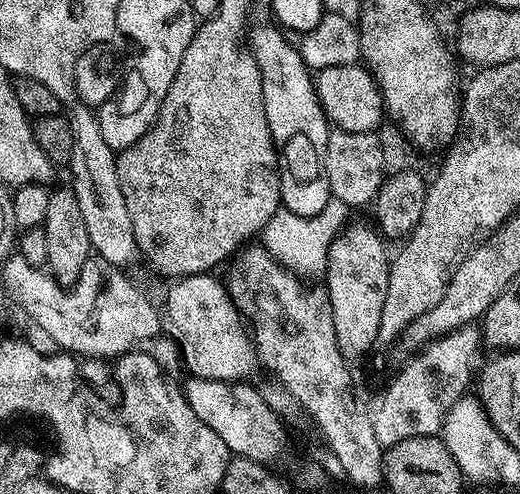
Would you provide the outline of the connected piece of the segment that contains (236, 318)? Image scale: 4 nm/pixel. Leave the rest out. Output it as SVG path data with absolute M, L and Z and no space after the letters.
M197 273L191 277L179 277L171 285L174 286L166 297L166 321L170 324L171 335L182 348L182 361L190 368L189 372L193 376L209 381L242 383L250 379L254 372L259 372L260 362L255 342L250 342L250 337L242 326L243 318L223 282L221 285L210 273Z

